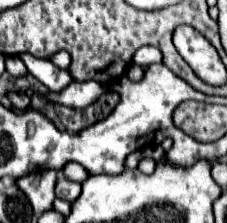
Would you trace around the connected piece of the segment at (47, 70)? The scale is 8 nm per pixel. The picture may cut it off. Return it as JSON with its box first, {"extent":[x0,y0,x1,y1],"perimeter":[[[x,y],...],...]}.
{"extent":[20,54,72,92],"perimeter":[[[24,54],[24,56],[20,56],[22,58],[22,62],[26,64],[26,68],[28,68],[28,72],[34,76],[34,78],[38,78],[48,90],[52,90],[52,92],[60,92],[62,88],[66,88],[70,82],[72,82],[72,78],[68,76],[68,70],[60,70],[60,68],[56,68],[54,64],[50,64],[48,60],[42,60],[42,58],[36,58],[36,56],[32,56],[32,54]]]}

